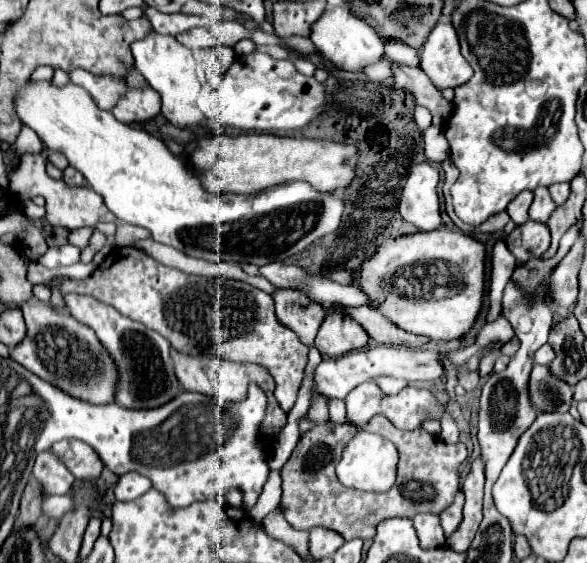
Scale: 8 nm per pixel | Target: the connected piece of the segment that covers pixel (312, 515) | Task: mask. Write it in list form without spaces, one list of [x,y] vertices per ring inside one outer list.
[[[383,414],[373,416],[365,430],[373,434],[381,434],[391,440],[399,450],[399,464],[397,464],[397,480],[395,486],[387,492],[363,492],[345,488],[337,476],[335,466],[341,460],[343,448],[347,442],[357,434],[359,428],[355,426],[337,426],[333,422],[315,426],[311,432],[299,438],[299,444],[287,464],[281,470],[283,476],[283,498],[281,510],[285,520],[295,530],[311,530],[315,526],[329,528],[339,532],[345,540],[363,538],[369,540],[375,536],[375,528],[381,520],[387,518],[413,518],[415,514],[429,512],[439,514],[447,508],[455,494],[459,492],[459,464],[467,458],[465,444],[445,444],[437,436],[431,436],[425,430],[405,432],[395,428]]]

